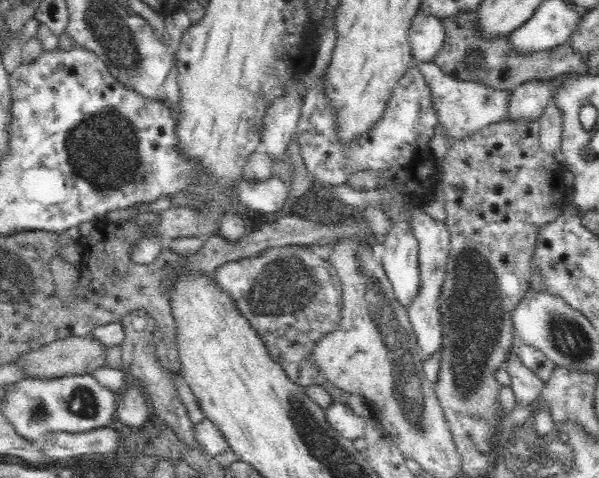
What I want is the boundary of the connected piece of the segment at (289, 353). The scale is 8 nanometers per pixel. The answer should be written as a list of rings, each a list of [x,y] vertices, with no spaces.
[[[290,243],[270,245],[254,255],[228,261],[215,272],[223,288],[231,293],[243,314],[259,330],[259,334],[267,343],[267,348],[283,364],[287,374],[304,387],[315,384],[327,385],[334,403],[345,403],[348,406],[352,393],[331,382],[327,373],[323,372],[318,357],[315,356],[315,349],[320,346],[321,341],[331,333],[337,332],[341,325],[342,283],[333,262],[328,257],[315,253],[309,246]]]

